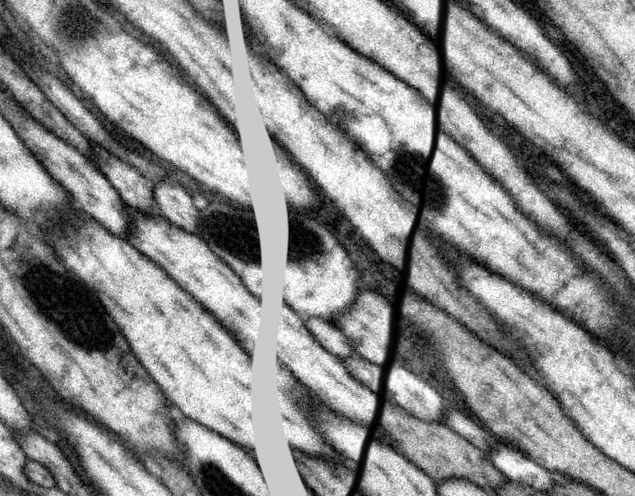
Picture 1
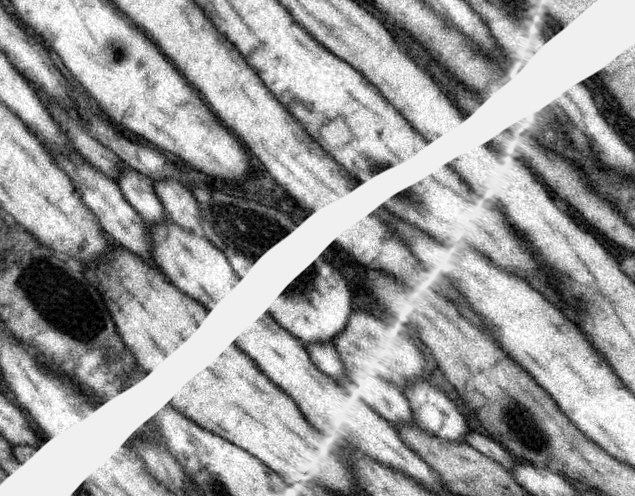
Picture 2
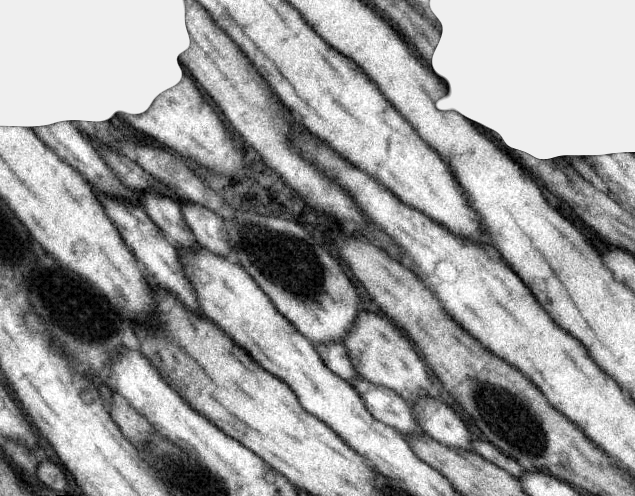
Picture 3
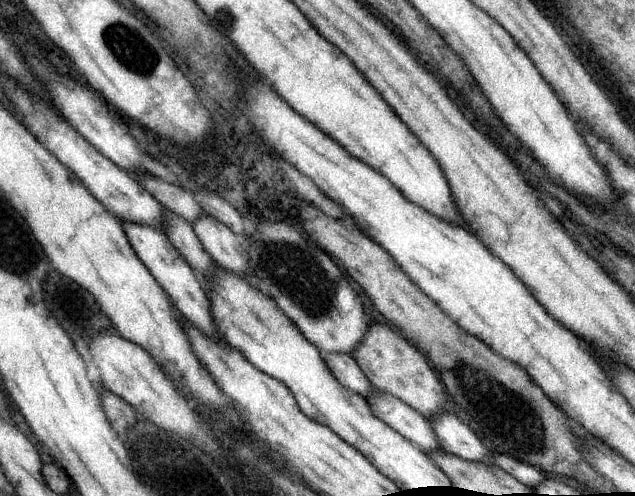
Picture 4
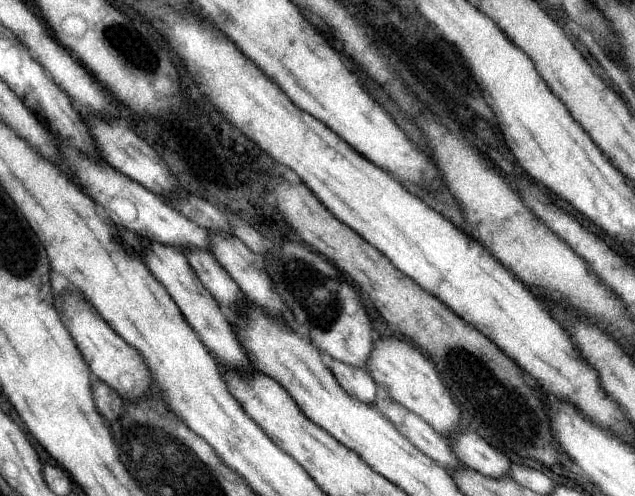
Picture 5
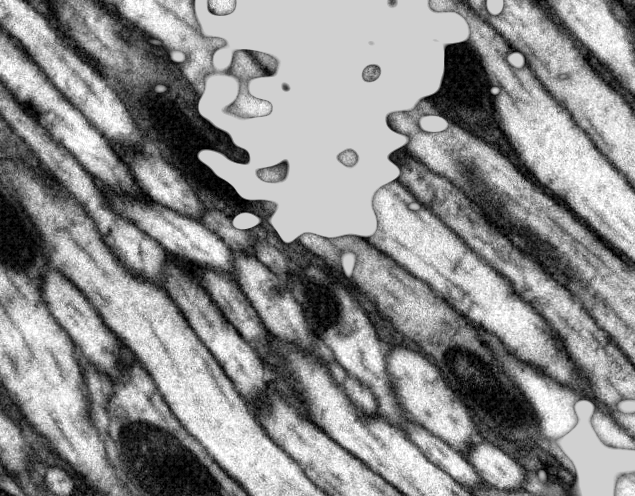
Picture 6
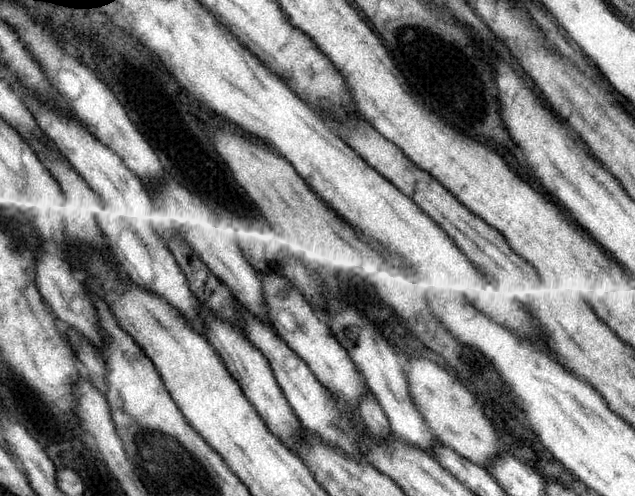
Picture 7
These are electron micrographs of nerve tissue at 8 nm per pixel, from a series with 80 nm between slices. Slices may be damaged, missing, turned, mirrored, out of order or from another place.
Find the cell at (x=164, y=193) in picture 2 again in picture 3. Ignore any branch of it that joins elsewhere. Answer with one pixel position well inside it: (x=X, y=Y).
(x=207, y=226)

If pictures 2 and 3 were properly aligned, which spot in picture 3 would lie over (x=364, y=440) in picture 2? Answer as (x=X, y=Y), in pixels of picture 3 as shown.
(x=354, y=436)

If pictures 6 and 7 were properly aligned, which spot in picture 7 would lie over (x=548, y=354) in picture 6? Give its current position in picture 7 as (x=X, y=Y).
(x=555, y=355)

